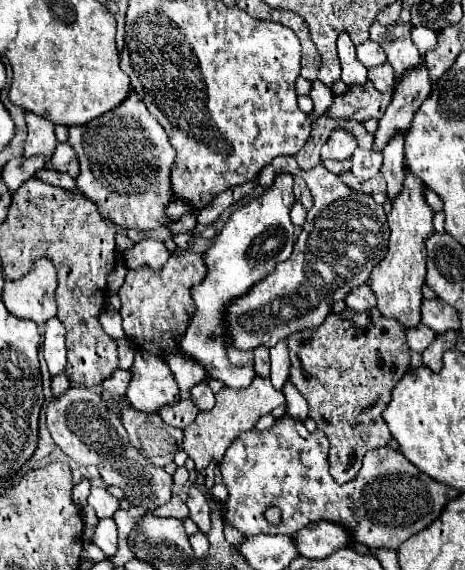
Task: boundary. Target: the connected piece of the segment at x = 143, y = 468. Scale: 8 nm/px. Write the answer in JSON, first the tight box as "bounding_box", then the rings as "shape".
{"bounding_box":[46,388,172,510],"shape":[[[70,388],[62,398],[54,398],[46,408],[46,424],[56,446],[70,456],[76,464],[94,464],[100,468],[100,476],[108,486],[124,490],[126,500],[132,506],[144,510],[156,510],[172,496],[172,476],[146,460],[138,448],[130,444],[126,428],[116,412],[112,412],[106,400],[90,388]]]}

